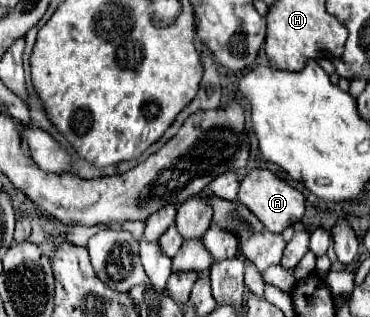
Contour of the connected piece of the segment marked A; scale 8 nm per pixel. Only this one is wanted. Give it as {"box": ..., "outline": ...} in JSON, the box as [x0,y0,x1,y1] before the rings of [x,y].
{"box":[239,169,305,233],"outline":[[[269,169],[249,171],[249,175],[241,181],[239,201],[247,205],[247,209],[251,209],[271,233],[281,233],[285,227],[299,223],[305,213],[305,197],[297,189],[293,189],[289,183],[279,179],[275,173],[271,173]]]}

